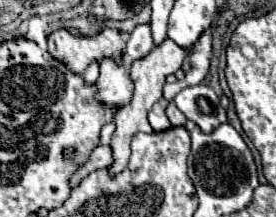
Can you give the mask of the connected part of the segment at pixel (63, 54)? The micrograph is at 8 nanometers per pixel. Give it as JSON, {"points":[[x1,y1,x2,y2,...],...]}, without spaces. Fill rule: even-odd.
{"points":[[58,28,48,36,48,52,78,74,82,74,92,60,100,62,110,56,120,62,124,48,120,34,110,28,102,28,94,36,82,36,68,28]]}

